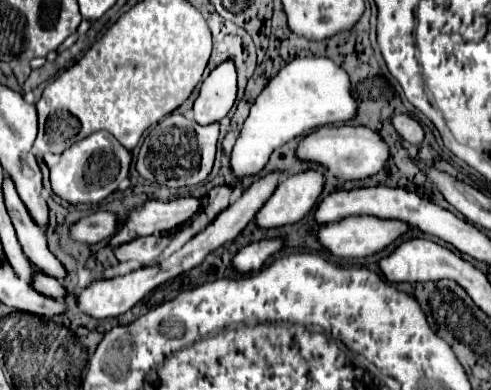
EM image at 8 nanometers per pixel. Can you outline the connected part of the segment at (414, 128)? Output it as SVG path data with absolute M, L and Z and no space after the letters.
M394 115L392 125L398 131L398 135L410 143L420 143L424 139L424 131L416 119L410 115Z

